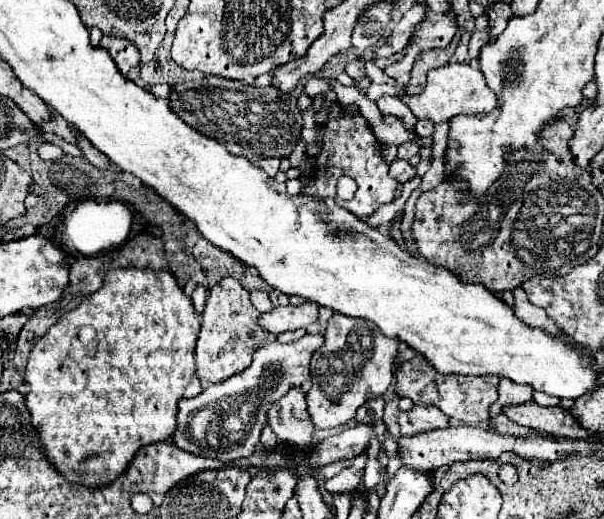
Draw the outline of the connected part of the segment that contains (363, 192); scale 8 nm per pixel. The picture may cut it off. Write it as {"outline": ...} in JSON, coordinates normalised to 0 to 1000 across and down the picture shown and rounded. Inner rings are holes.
{"outline":[[[525,185],[518,204],[502,216],[505,239],[502,239],[502,250],[498,250],[498,274],[488,281],[478,308],[485,312],[485,320],[495,320],[498,312],[508,312],[508,308],[522,308],[525,324],[518,331],[498,335],[495,343],[508,347],[508,358],[502,362],[502,374],[515,374],[515,378],[525,378],[525,382],[548,378],[555,385],[558,382],[558,374],[555,374],[558,347],[565,339],[584,343],[591,351],[591,374],[578,385],[578,397],[571,393],[571,401],[578,401],[578,408],[584,408],[594,420],[608,420],[627,397],[651,385],[657,347],[651,347],[644,339],[644,320],[631,308],[631,281],[627,281],[624,266],[618,262],[618,254],[611,247],[611,235],[591,216],[588,204],[551,200],[545,208],[545,235],[538,243],[525,247],[522,243],[522,220],[525,220],[525,212],[531,212],[531,204],[535,204],[535,185]],[[525,270],[538,270],[538,274],[531,274],[531,297],[525,304],[512,304],[505,297],[505,289],[512,281],[508,274],[525,274]]]}

